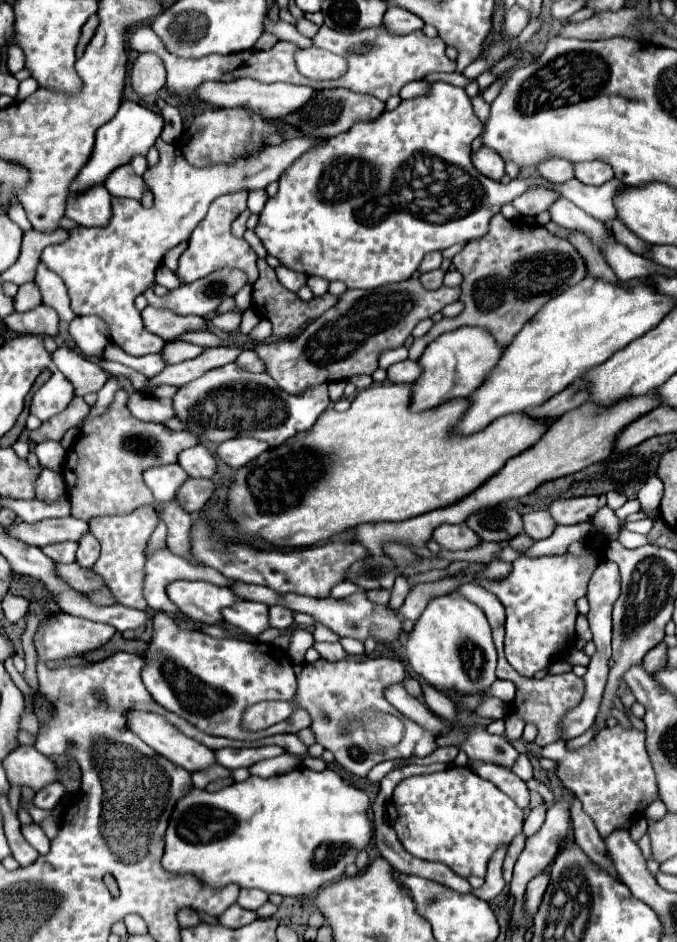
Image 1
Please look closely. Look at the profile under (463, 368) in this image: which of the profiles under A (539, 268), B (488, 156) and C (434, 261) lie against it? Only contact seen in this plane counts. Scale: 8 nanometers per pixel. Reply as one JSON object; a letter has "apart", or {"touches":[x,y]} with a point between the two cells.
{"A":{"touches":[460,327]},"B":"apart","C":"apart"}

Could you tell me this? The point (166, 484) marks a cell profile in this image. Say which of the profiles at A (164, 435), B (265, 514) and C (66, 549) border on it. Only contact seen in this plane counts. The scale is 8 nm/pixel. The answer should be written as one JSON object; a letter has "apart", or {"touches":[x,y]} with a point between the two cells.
{"A":{"touches":[150,489]},"B":"apart","C":"apart"}

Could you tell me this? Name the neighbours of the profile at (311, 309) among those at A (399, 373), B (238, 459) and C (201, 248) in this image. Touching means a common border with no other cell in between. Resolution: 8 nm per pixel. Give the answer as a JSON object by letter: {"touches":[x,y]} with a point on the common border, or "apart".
{"A":"apart","B":"apart","C":{"touches":[257,270]}}

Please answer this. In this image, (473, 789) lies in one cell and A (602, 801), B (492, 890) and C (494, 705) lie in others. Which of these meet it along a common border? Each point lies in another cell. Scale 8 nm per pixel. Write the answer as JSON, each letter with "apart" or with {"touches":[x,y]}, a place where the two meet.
{"A":"apart","B":{"touches":[490,858]},"C":"apart"}

